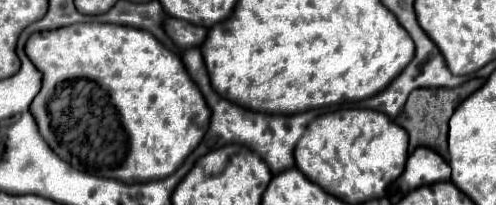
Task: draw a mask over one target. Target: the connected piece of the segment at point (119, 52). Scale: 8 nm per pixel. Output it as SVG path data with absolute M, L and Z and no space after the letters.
M74 23L32 33L24 51L42 73L42 89L30 105L30 113L48 147L74 169L124 183L164 179L184 163L208 131L210 109L196 83L186 75L182 59L148 31L110 23Z

